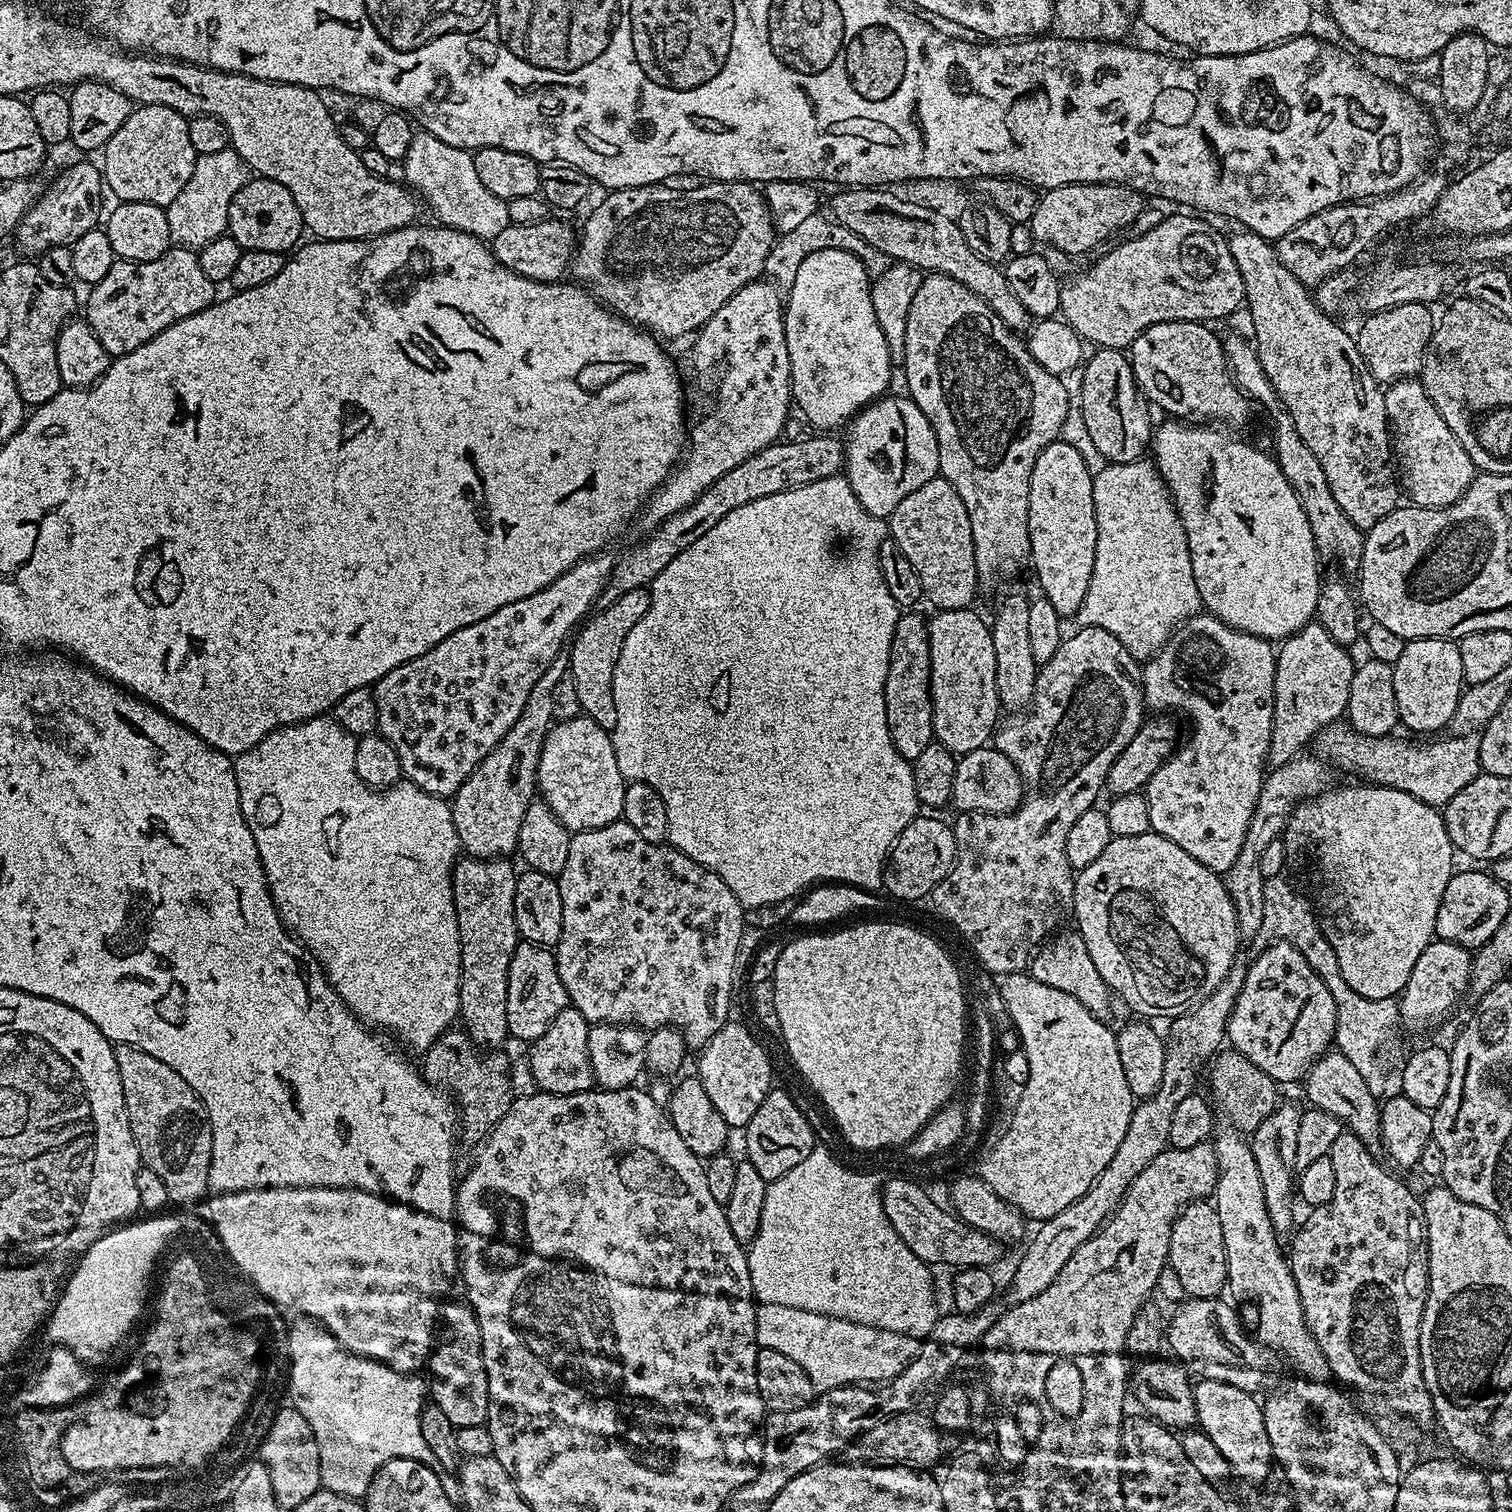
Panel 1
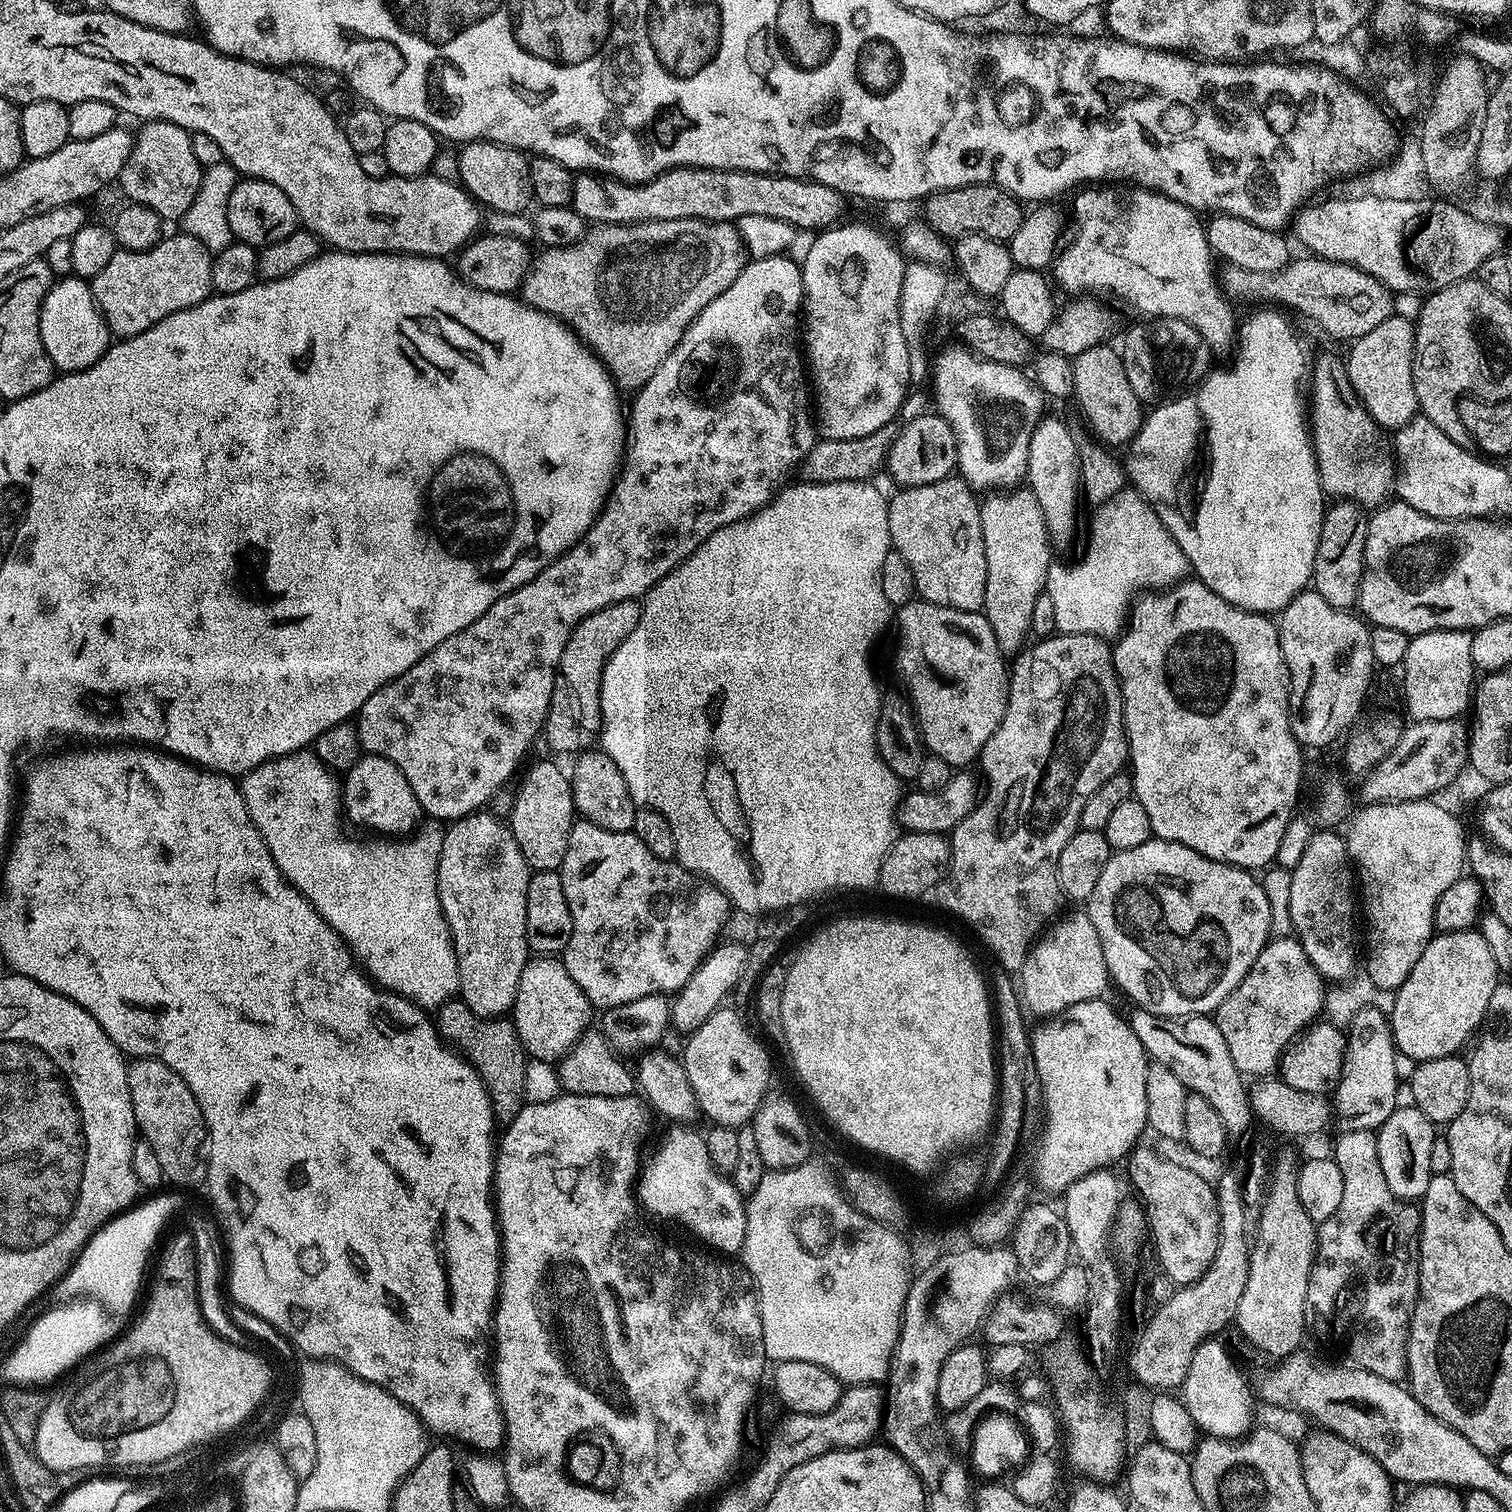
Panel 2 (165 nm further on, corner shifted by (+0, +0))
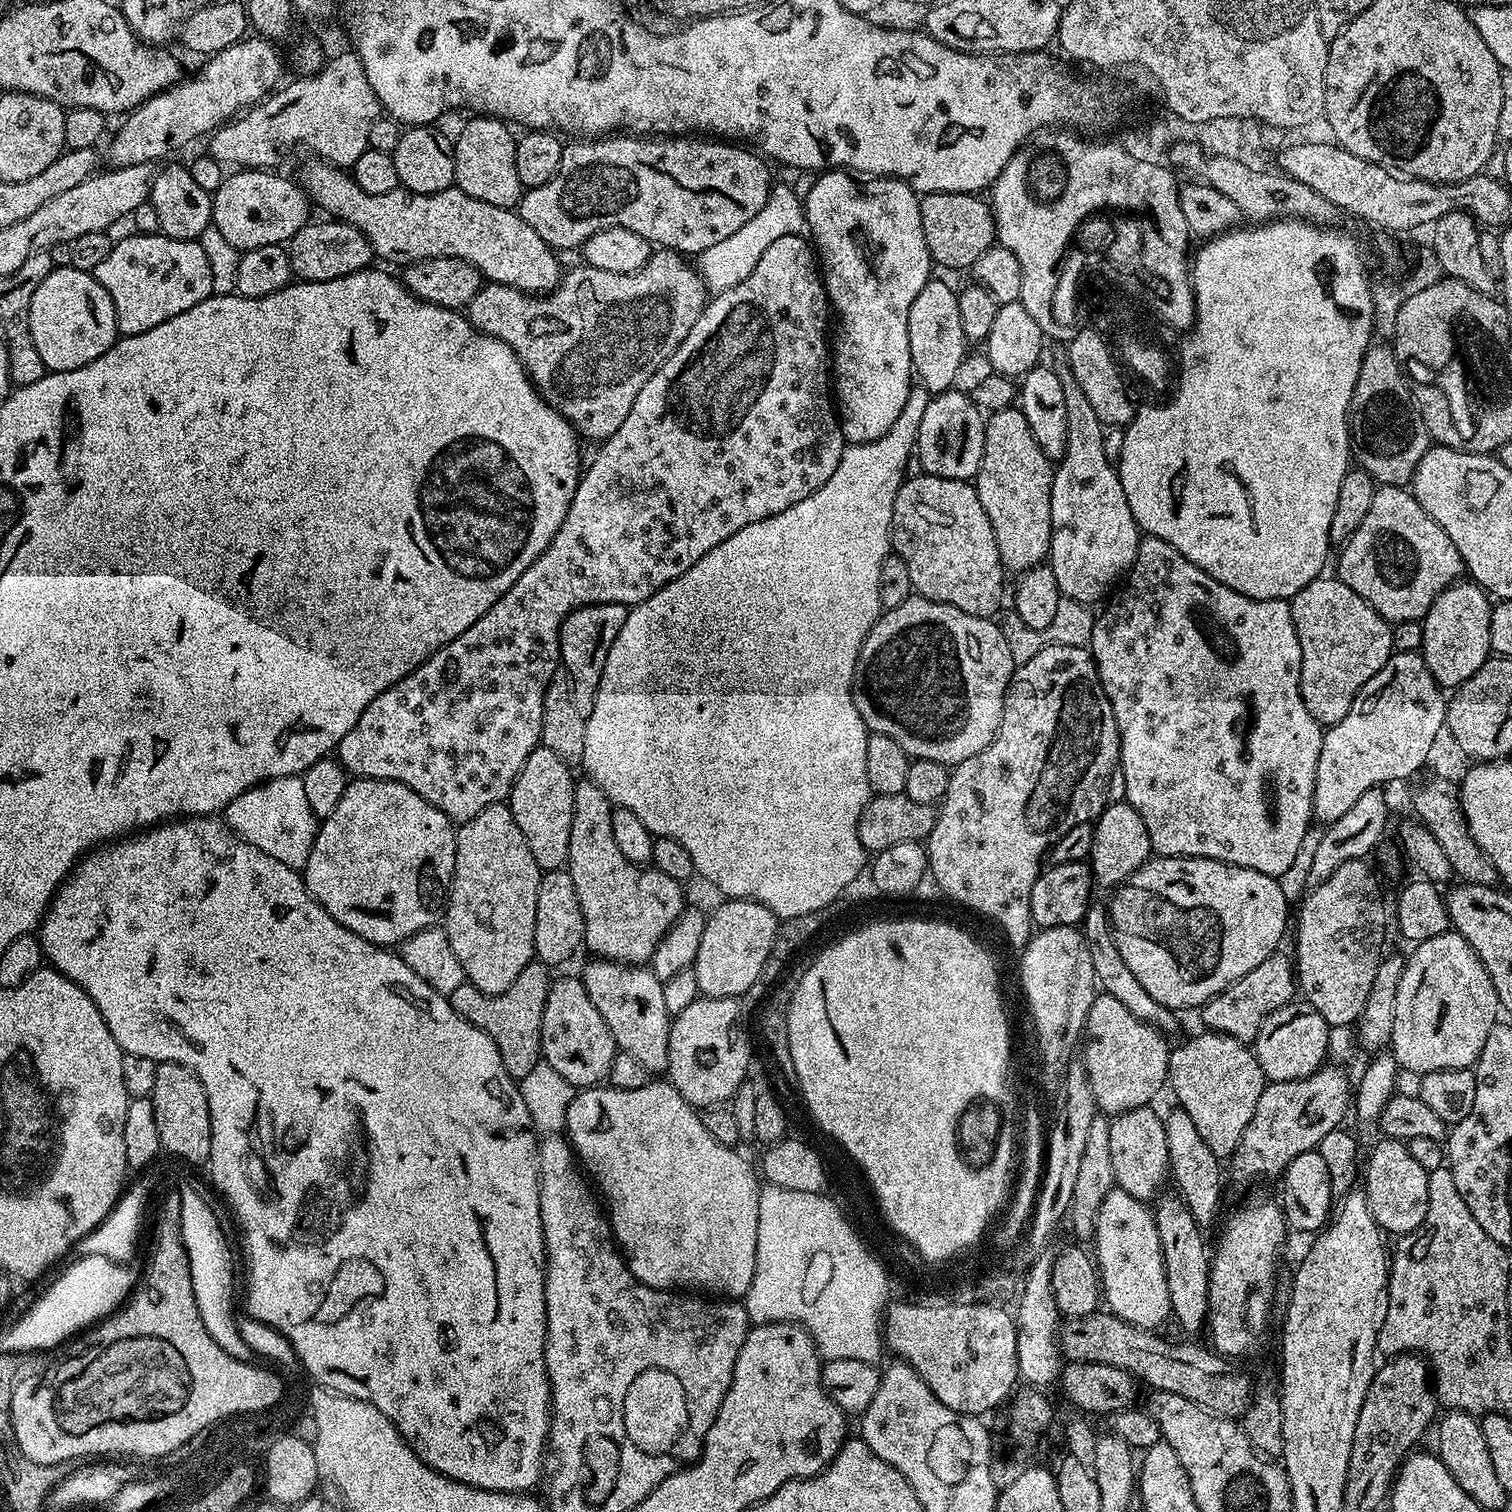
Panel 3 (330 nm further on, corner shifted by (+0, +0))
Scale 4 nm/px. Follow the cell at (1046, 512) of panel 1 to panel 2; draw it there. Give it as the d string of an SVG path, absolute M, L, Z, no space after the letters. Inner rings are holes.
M1045 415L1030 438L1026 482L1042 506L1057 549L1066 547L1076 532L1076 503L1082 500L1081 459L1081 449L1071 436L1069 425L1056 416Z

